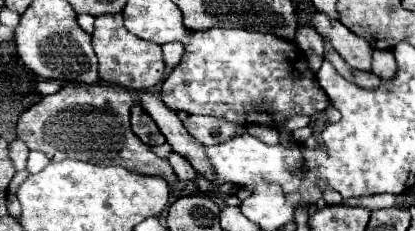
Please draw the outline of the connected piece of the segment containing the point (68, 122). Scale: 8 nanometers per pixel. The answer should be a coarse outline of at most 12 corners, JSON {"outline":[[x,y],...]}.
{"outline":[[68,84],[18,120],[18,138],[66,158],[178,176],[130,128],[128,90]]}

